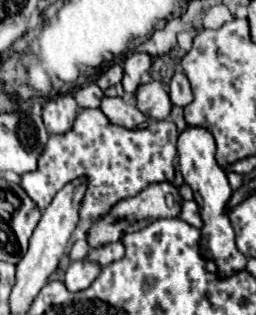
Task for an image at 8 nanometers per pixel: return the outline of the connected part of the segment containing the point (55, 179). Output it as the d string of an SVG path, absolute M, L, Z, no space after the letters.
M80 109L70 131L50 135L38 159L38 169L24 173L20 177L20 187L38 205L38 209L44 211L56 191L70 181L86 177L86 195L80 203L80 221L94 223L108 215L118 201L138 195L148 185L174 181L176 139L178 129L166 119L158 123L150 121L148 127L140 129L126 129L110 123L100 109Z

